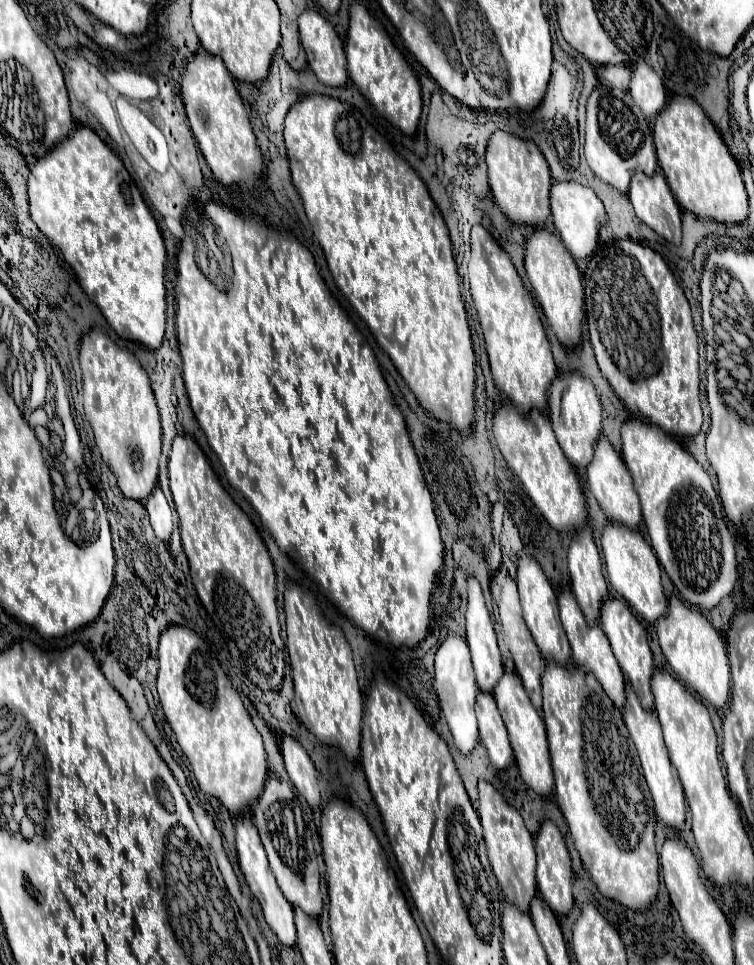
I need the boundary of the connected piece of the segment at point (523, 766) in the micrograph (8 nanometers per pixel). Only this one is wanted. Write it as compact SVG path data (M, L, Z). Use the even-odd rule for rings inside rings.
M504 673L502 679L498 681L496 689L494 689L494 699L498 703L500 715L506 723L508 735L510 735L510 743L514 749L514 757L520 769L520 777L524 779L524 783L534 789L536 793L548 797L552 795L554 789L554 779L552 779L552 765L550 765L550 753L548 753L548 737L546 737L546 727L544 721L540 717L540 713L534 709L520 677L516 673Z

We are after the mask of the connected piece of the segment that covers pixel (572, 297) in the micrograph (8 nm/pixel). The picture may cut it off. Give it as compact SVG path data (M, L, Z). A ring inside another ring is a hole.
M546 227L532 229L526 239L526 275L532 283L536 299L540 301L544 315L562 341L562 345L572 347L580 343L582 335L582 313L584 313L584 287L580 269L568 249L564 249L562 239L548 231Z

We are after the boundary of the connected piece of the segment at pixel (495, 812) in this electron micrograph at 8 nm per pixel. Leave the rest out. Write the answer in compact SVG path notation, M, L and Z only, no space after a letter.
M488 781L478 783L478 815L484 827L484 841L488 847L488 861L502 887L506 901L514 903L522 911L528 911L532 897L538 893L536 885L536 853L534 839L526 829L520 813L508 805L508 801Z

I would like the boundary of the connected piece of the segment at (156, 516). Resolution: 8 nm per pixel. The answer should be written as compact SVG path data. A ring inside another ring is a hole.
M156 487L152 491L152 495L148 497L146 511L148 511L148 517L150 517L150 523L152 523L156 537L162 541L168 541L172 527L174 527L174 519L172 519L172 509L170 509L160 487Z

